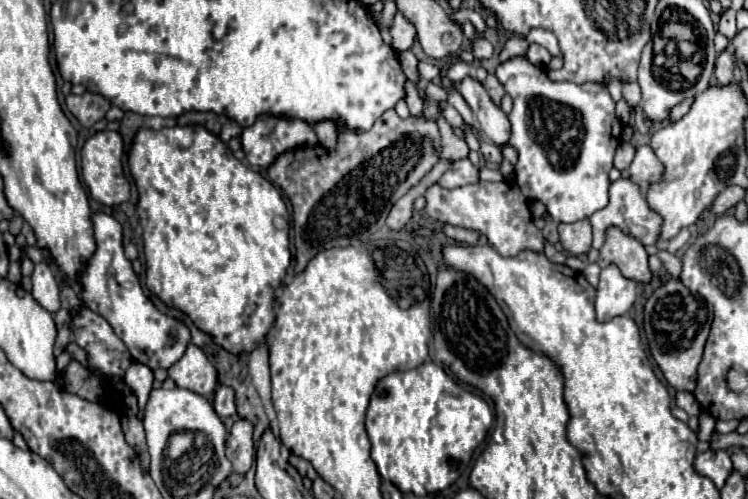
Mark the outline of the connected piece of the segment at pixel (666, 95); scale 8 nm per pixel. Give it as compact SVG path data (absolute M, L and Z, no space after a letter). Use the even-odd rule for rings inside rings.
M651 39L641 53L640 69L638 69L638 85L642 89L640 107L644 109L646 119L664 121L668 119L674 105L678 105L684 97L694 95L692 91L702 91L704 87L708 87L708 83L706 83L706 75L700 75L698 81L688 91L672 91L654 79L653 58L653 39ZM702 81L704 81L704 87L698 87Z

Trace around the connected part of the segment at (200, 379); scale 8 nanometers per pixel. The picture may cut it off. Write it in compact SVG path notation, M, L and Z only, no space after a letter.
M188 345L186 355L168 369L168 377L172 377L178 387L190 389L198 395L210 395L218 385L218 373L214 365L196 345Z

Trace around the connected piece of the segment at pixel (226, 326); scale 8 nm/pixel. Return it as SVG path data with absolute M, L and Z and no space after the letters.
M176 125L176 127L164 127L160 131L142 127L138 129L138 133L134 135L132 147L128 151L128 167L130 173L134 177L136 189L138 189L138 205L136 205L136 213L140 217L140 225L144 231L144 255L146 255L146 287L156 293L166 305L176 307L180 311L184 311L198 329L202 329L204 333L210 333L214 337L214 341L218 345L222 345L224 349L238 353L238 351L252 351L270 331L272 323L274 323L274 313L272 313L272 303L274 303L274 291L280 287L284 275L286 275L286 267L292 261L290 255L290 241L288 241L288 211L286 205L280 197L280 193L276 191L276 187L264 179L260 173L248 169L246 165L242 165L228 149L226 143L222 143L214 133L210 133L208 129L204 129L202 125Z

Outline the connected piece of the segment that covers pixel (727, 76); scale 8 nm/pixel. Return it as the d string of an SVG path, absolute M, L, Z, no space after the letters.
M722 51L720 57L716 59L716 81L718 85L730 85L732 83L732 55L728 51Z

